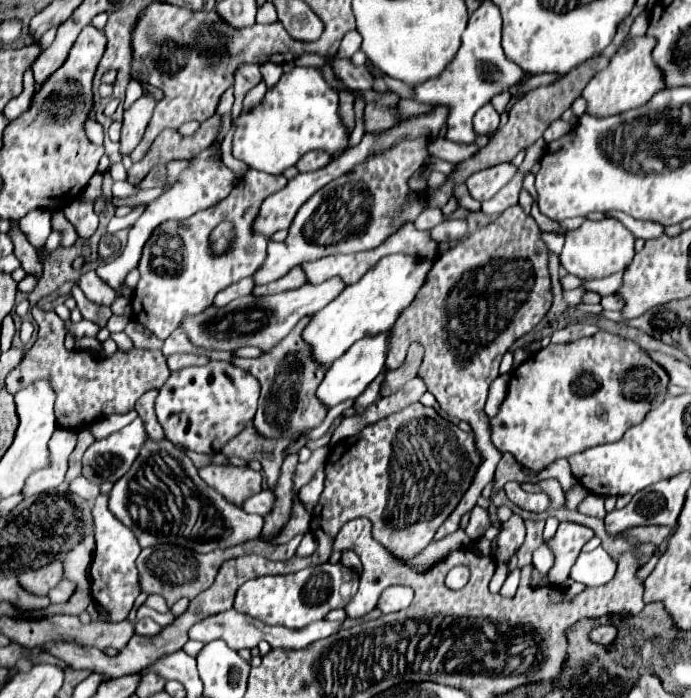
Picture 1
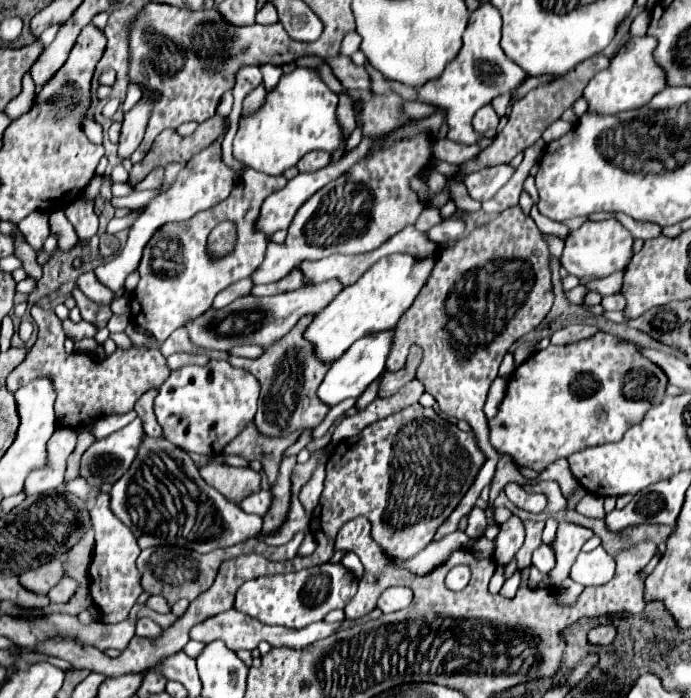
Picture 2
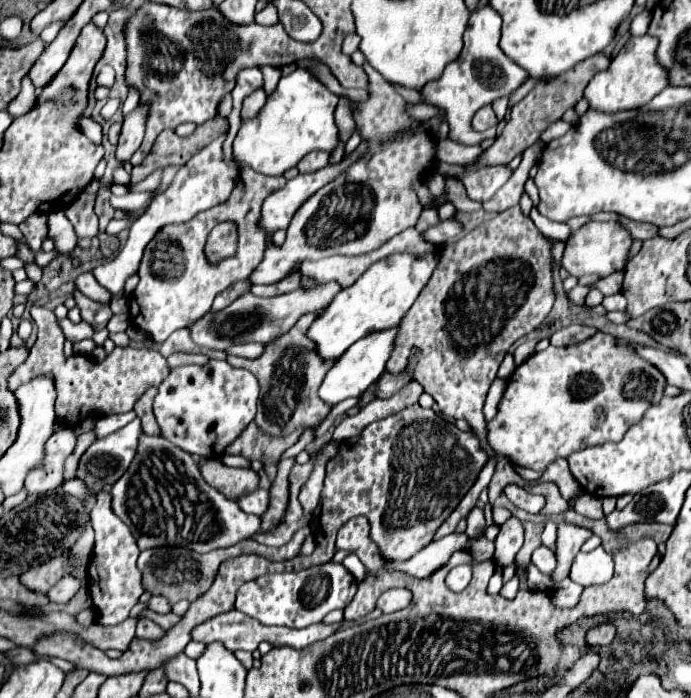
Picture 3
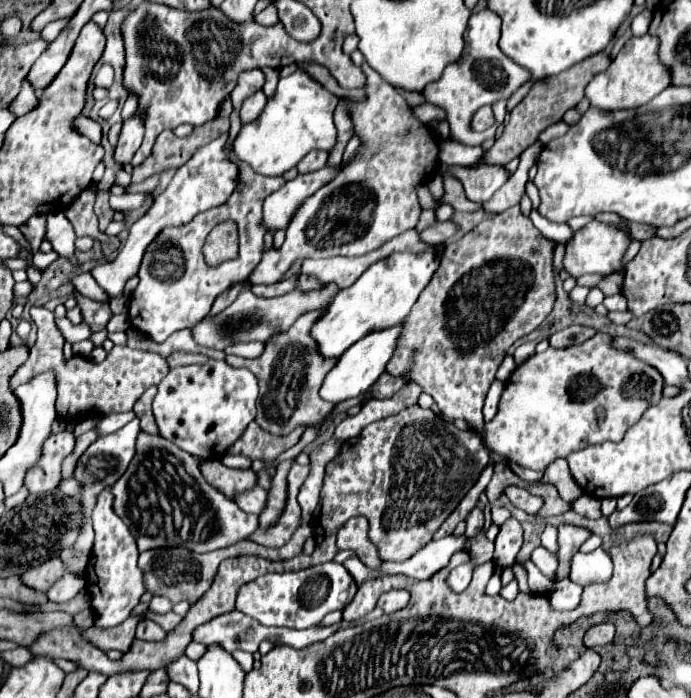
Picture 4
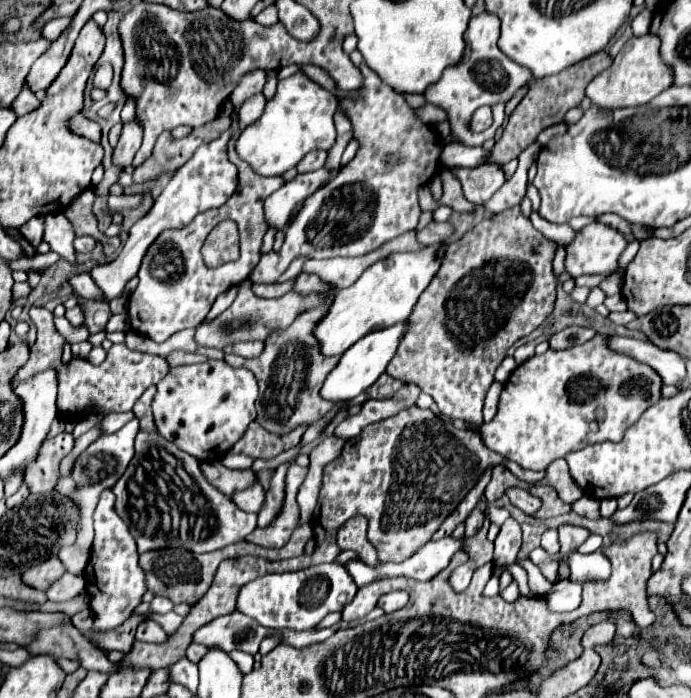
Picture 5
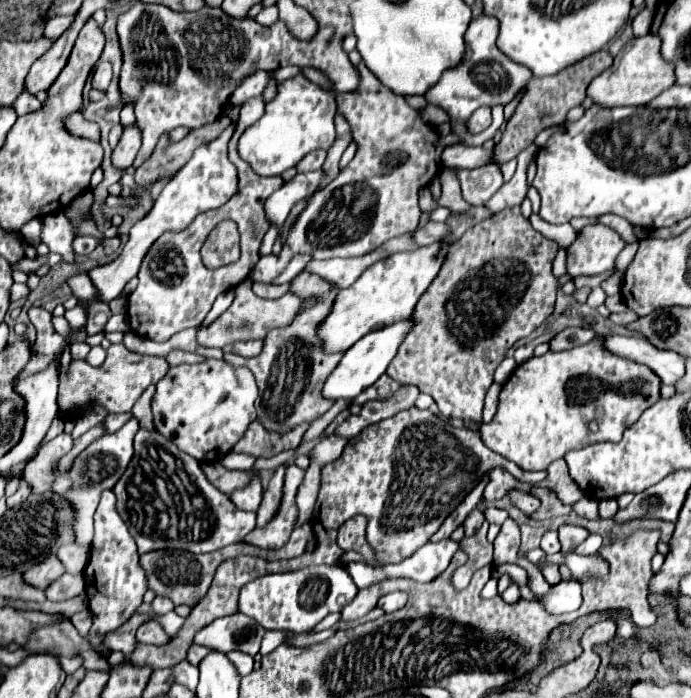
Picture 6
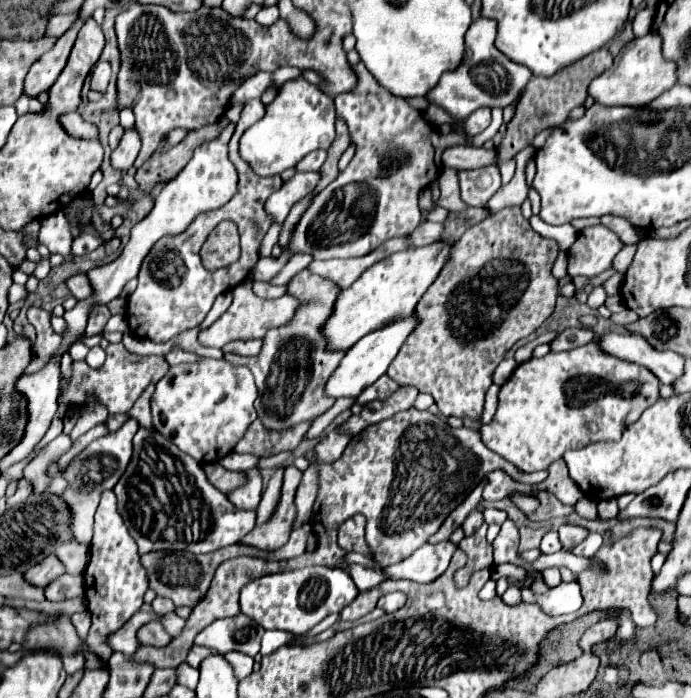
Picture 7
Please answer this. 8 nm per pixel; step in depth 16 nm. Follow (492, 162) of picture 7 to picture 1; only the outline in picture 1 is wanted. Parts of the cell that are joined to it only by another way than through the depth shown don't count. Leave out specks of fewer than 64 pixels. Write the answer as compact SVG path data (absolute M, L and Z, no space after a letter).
M434 138L430 142L430 152L432 156L440 158L440 160L446 160L450 164L460 164L468 158L472 158L480 148L476 144L456 144L456 142L450 142L446 138Z

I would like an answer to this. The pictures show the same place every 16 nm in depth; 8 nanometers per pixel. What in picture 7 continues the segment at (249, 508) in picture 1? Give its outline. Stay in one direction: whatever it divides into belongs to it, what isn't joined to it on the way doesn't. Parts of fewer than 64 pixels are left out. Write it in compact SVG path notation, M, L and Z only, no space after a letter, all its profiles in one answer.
M258 468L246 470L246 482L228 494L228 500L236 508L256 508L262 496L262 476Z

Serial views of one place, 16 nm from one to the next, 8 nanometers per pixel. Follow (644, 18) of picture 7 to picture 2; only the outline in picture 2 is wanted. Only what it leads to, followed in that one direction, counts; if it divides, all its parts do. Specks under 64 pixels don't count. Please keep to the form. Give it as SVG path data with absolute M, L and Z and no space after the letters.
M644 10L644 12L640 12L640 14L634 18L632 28L630 28L630 36L642 36L642 34L646 34L648 24L650 24L650 12Z

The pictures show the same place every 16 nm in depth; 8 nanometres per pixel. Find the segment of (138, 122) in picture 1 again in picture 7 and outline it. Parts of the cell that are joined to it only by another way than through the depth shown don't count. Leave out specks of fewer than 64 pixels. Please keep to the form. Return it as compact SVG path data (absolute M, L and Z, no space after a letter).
M128 130L124 134L124 138L120 140L118 148L112 152L112 168L126 172L128 168L132 168L136 156L140 152L140 138L136 130Z

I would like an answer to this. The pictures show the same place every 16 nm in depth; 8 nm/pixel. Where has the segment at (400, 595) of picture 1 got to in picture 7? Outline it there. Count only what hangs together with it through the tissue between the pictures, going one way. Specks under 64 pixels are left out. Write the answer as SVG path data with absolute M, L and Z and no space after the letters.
M390 592L390 594L380 596L380 600L378 600L378 606L384 608L386 612L396 612L404 604L406 604L406 594L404 592Z

